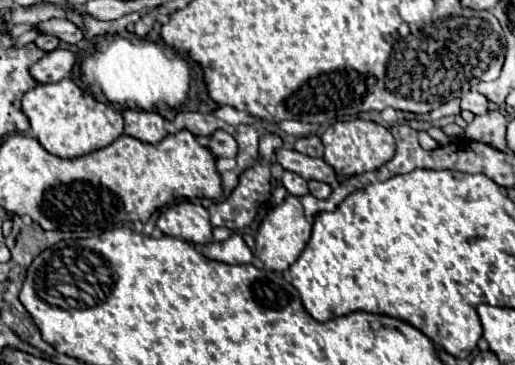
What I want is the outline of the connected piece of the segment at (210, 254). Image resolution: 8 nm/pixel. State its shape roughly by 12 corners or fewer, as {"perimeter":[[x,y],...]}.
{"perimeter":[[234,233],[202,251],[222,263],[252,263],[254,255]]}

